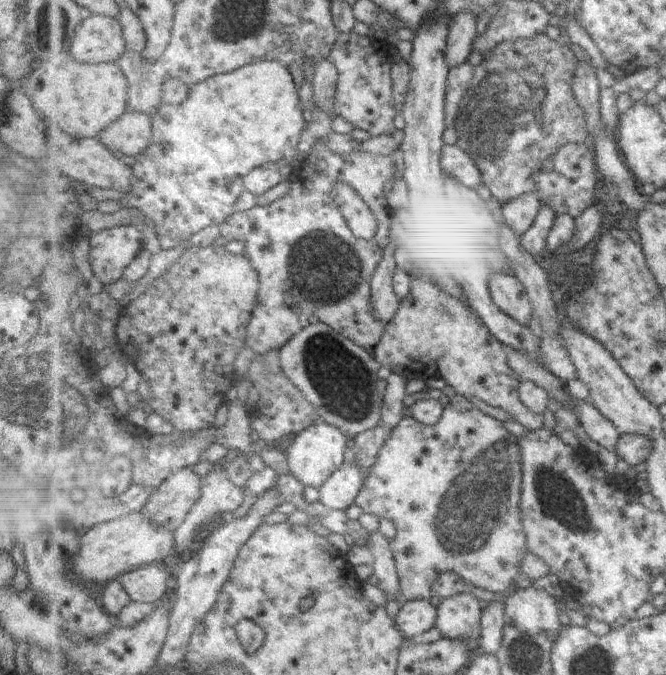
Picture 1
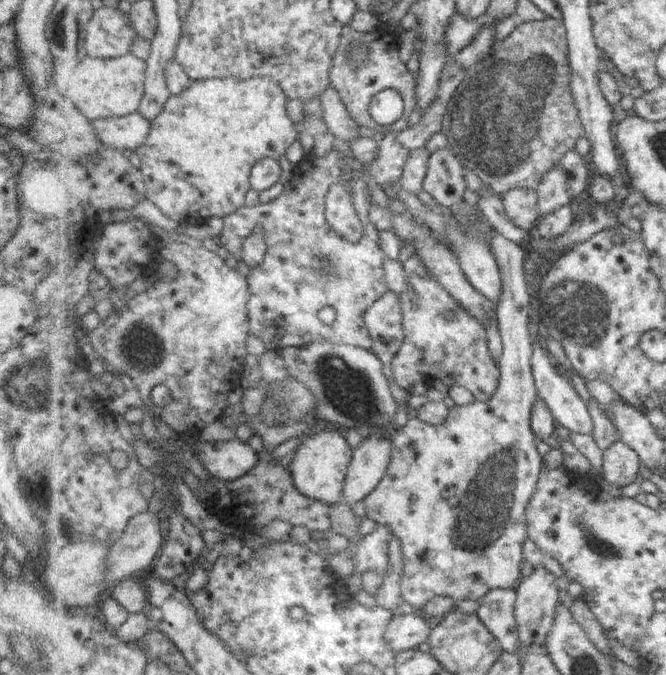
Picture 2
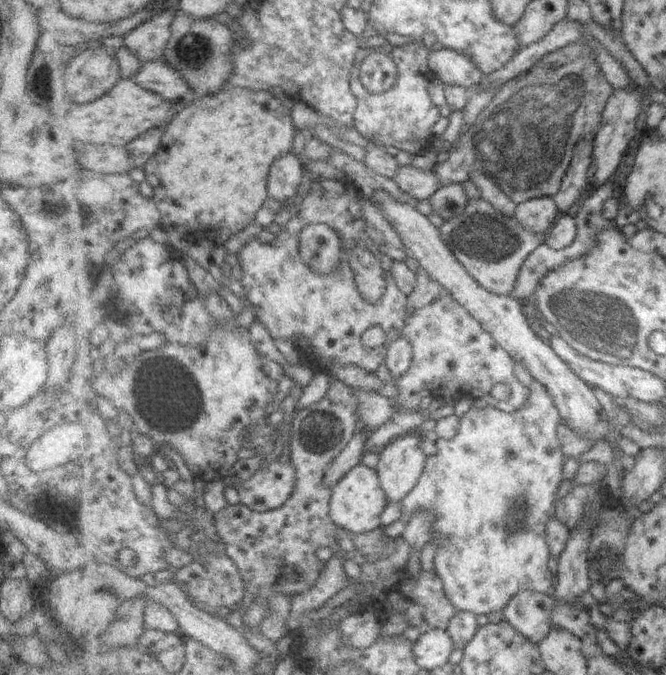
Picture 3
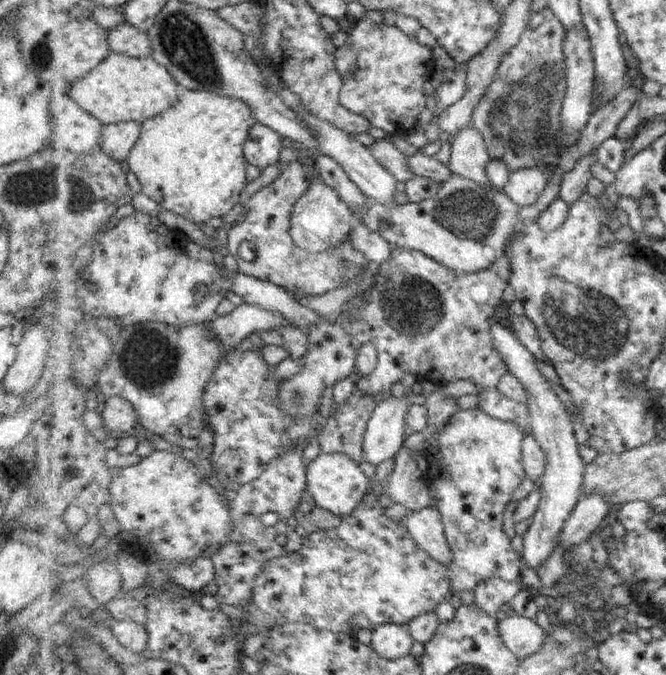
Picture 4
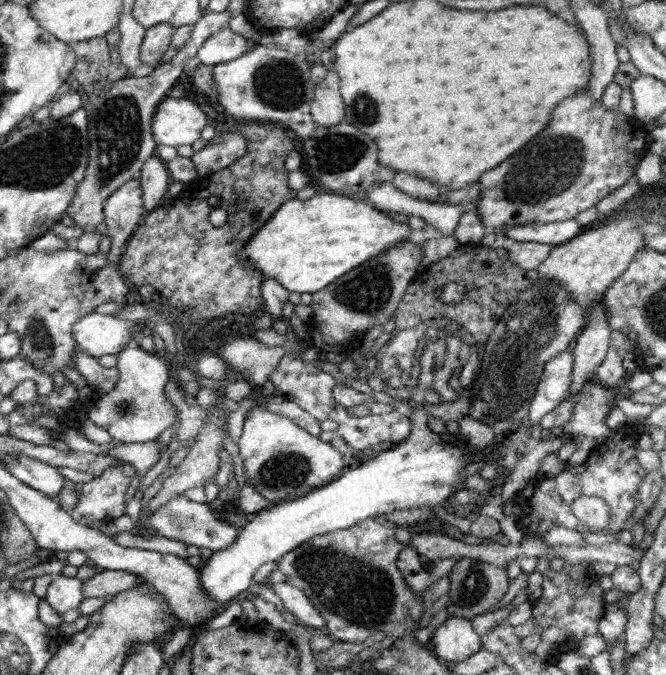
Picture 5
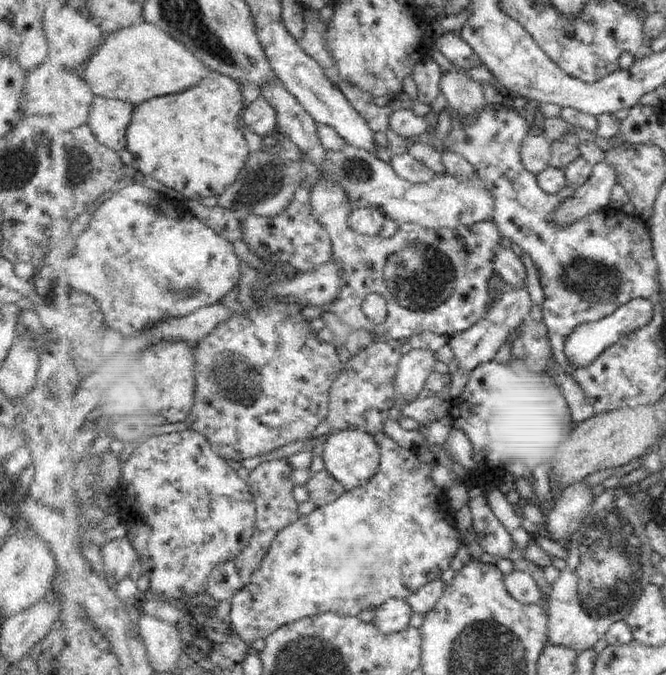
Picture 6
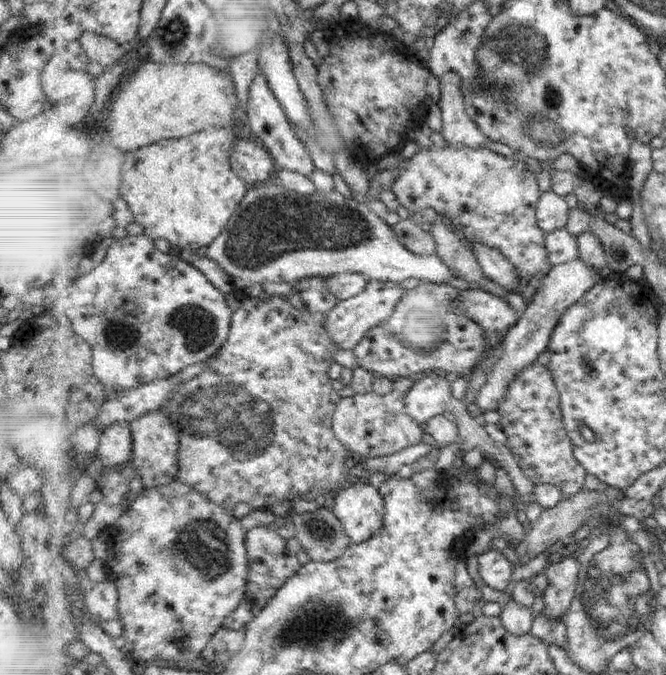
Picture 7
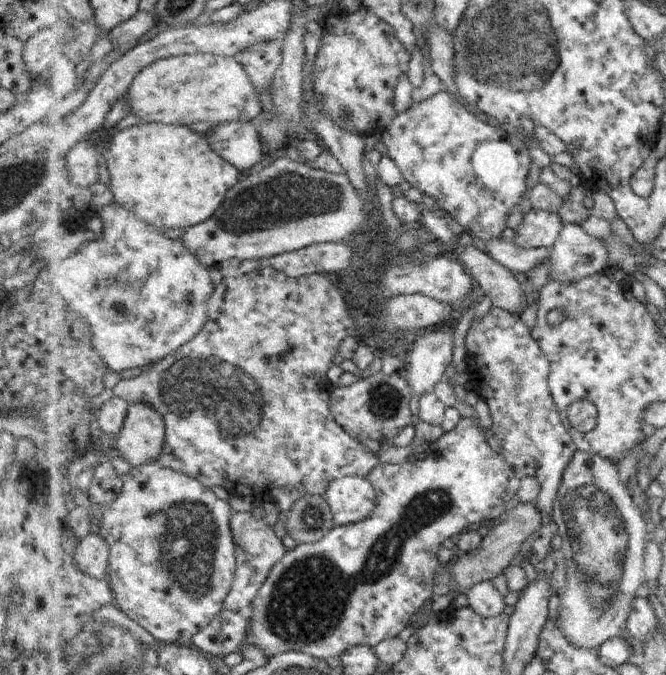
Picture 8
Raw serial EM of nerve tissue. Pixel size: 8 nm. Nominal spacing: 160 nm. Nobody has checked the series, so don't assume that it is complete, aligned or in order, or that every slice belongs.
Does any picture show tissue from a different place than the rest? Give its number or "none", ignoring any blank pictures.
5

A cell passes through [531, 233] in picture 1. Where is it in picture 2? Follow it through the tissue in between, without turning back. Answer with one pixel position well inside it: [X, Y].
[554, 194]

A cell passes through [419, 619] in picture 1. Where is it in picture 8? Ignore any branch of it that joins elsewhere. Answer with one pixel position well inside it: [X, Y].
[359, 664]

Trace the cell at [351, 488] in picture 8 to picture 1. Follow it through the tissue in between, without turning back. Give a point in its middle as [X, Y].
[318, 452]

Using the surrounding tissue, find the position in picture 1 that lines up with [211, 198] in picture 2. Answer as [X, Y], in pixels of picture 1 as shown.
[207, 198]

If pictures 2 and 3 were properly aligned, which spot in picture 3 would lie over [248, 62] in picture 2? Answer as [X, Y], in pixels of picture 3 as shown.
[266, 69]

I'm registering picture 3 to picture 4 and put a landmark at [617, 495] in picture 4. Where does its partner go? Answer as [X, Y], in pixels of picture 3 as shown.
[650, 488]

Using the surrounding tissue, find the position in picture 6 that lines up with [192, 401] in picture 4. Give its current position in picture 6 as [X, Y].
[197, 376]

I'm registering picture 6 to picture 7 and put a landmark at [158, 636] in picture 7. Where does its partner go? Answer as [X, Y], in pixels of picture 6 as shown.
[169, 585]

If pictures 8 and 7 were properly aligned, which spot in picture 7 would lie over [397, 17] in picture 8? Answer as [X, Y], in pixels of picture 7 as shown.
[401, 39]

